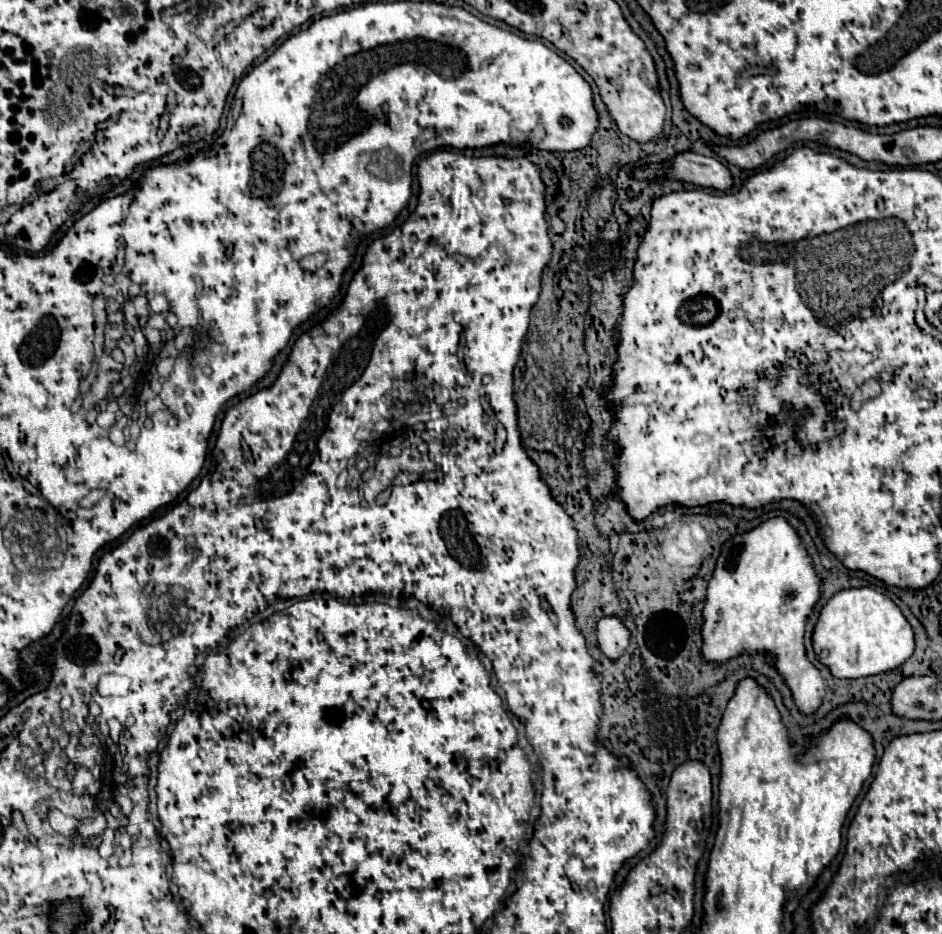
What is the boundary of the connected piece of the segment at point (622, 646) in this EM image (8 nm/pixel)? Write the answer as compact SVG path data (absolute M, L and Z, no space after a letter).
M603 616L597 622L599 648L607 658L611 658L611 660L621 658L629 646L629 638L631 638L631 630L625 626L623 618Z

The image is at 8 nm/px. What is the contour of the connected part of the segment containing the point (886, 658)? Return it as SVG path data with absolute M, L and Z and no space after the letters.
M849 588L837 592L821 610L813 630L817 658L837 678L861 678L893 670L915 652L915 632L901 608L873 588Z

